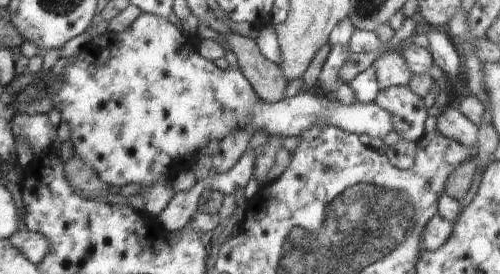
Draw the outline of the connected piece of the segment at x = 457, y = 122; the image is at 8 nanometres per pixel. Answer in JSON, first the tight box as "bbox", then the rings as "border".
{"bbox":[437,105,479,148],"border":[[[447,105],[437,117],[437,130],[444,137],[453,139],[465,146],[476,148],[479,141],[479,127],[460,113],[455,107]]]}

